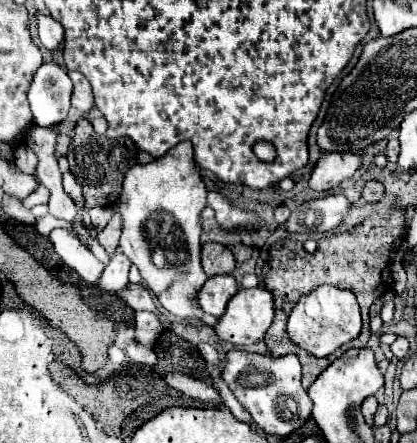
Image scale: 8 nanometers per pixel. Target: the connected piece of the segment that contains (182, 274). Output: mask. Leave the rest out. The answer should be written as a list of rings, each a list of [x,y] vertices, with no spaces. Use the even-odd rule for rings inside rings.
[[[183,141],[169,149],[165,157],[155,159],[151,163],[143,165],[131,165],[123,179],[123,193],[119,195],[117,211],[123,215],[123,233],[119,241],[119,249],[129,257],[131,263],[139,267],[139,273],[143,277],[143,283],[157,295],[159,303],[173,315],[181,319],[197,319],[199,323],[205,323],[209,327],[217,325],[217,317],[207,315],[201,311],[201,307],[195,301],[197,291],[207,281],[207,275],[201,269],[201,211],[207,205],[207,187],[201,179],[201,173],[197,165],[193,165],[193,145],[189,141]]]

